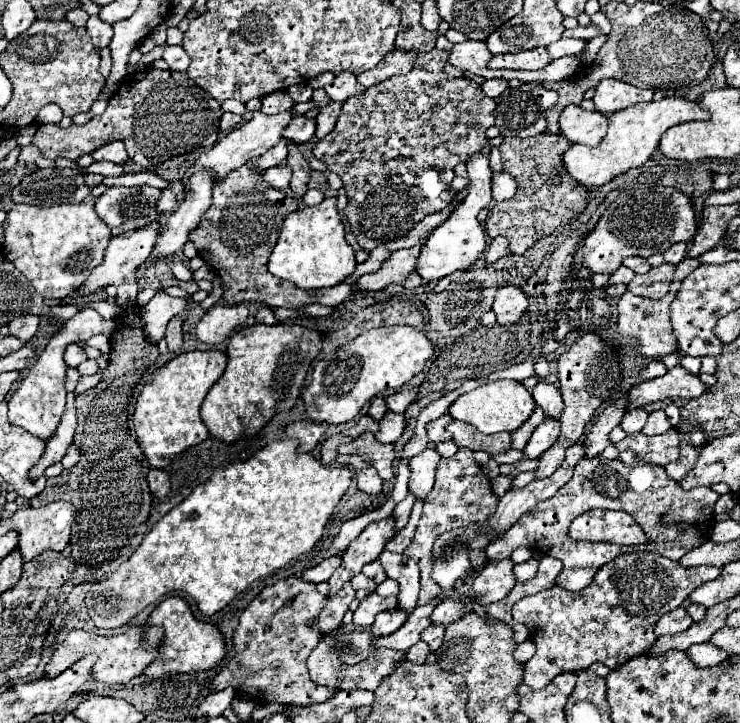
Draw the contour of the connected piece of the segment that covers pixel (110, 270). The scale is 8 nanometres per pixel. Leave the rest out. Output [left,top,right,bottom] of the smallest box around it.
[78,222,160,296]

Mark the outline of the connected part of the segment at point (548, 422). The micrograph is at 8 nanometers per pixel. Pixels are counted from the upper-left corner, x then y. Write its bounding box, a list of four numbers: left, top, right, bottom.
[524,418,560,458]

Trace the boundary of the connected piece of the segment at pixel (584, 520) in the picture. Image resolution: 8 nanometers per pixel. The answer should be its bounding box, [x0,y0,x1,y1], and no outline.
[570,510,646,544]

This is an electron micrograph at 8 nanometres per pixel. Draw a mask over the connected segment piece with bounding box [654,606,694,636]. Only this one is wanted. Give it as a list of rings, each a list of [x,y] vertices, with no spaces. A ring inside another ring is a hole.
[[[680,606],[678,610],[672,610],[672,612],[664,614],[664,616],[658,620],[654,632],[656,632],[658,636],[664,636],[664,634],[678,634],[678,632],[682,632],[682,630],[688,630],[688,628],[692,626],[692,622],[694,622],[694,620],[690,620],[686,608]]]

